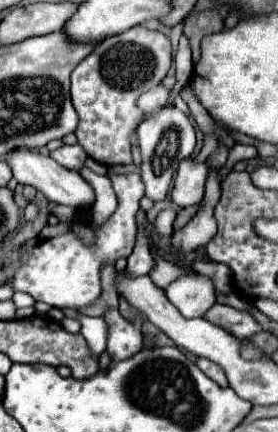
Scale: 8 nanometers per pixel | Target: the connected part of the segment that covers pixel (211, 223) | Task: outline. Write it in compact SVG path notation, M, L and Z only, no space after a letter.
M210 168L204 188L204 198L200 202L200 210L192 216L192 220L174 232L172 248L178 254L188 254L196 248L206 246L214 234L216 234L216 218L214 218L214 206L220 200L220 176L216 168Z

